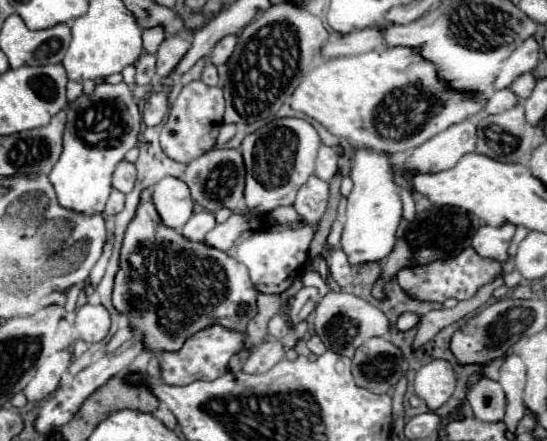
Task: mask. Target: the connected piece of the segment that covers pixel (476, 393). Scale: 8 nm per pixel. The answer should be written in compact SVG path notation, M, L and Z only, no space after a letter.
M483 377L477 385L467 391L467 401L473 409L473 415L479 421L503 421L505 415L505 393L497 381Z

